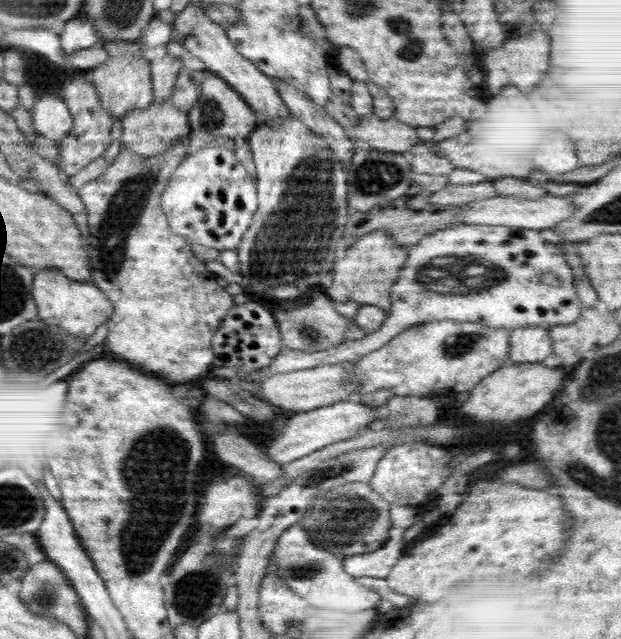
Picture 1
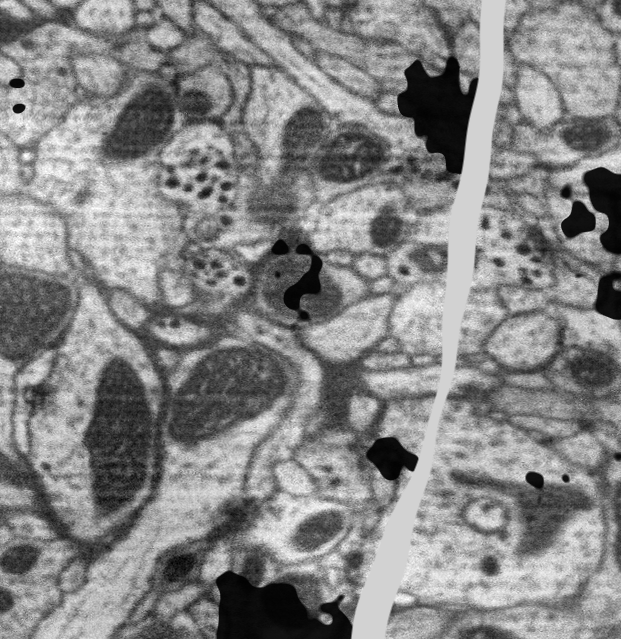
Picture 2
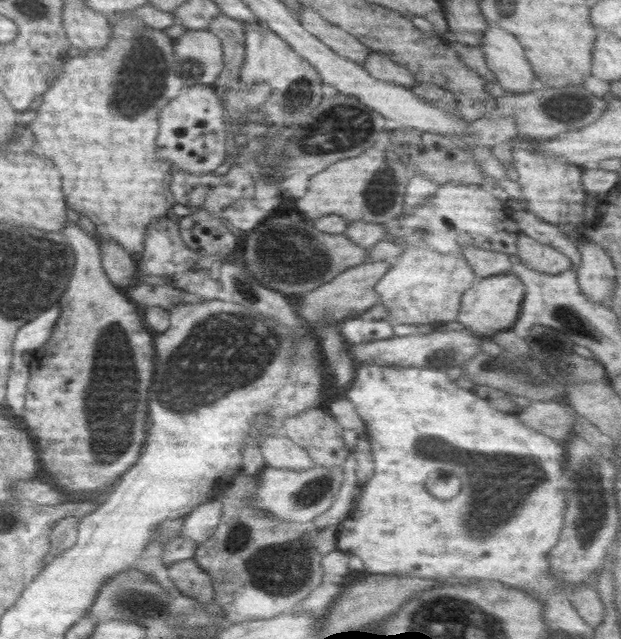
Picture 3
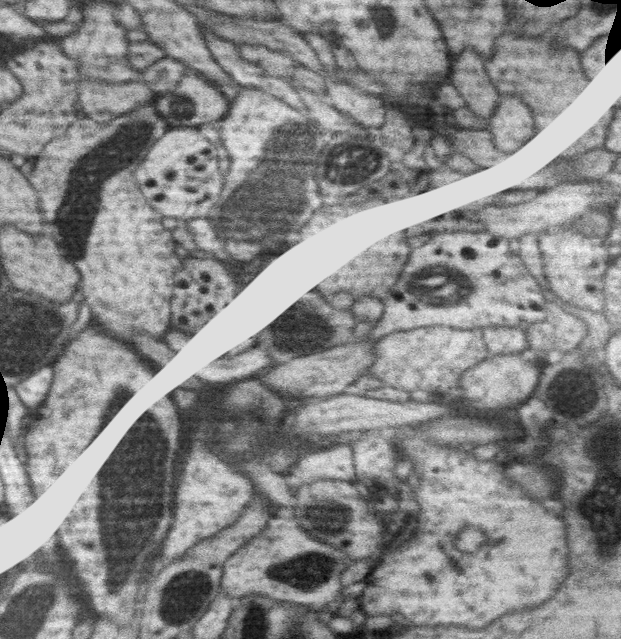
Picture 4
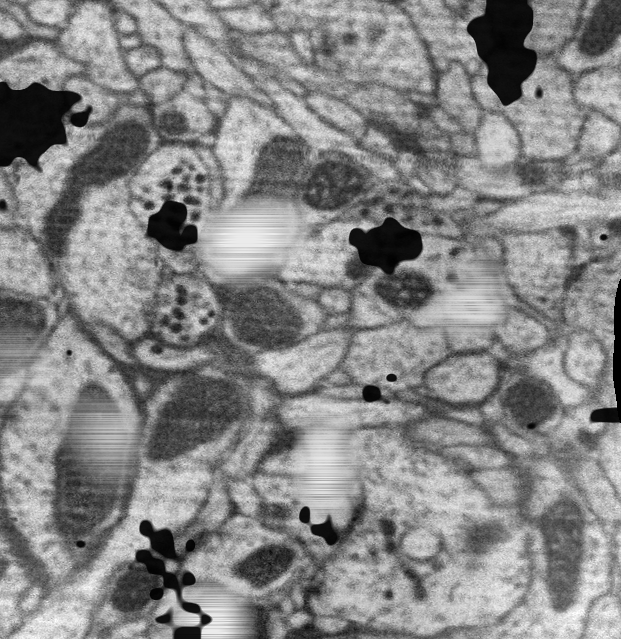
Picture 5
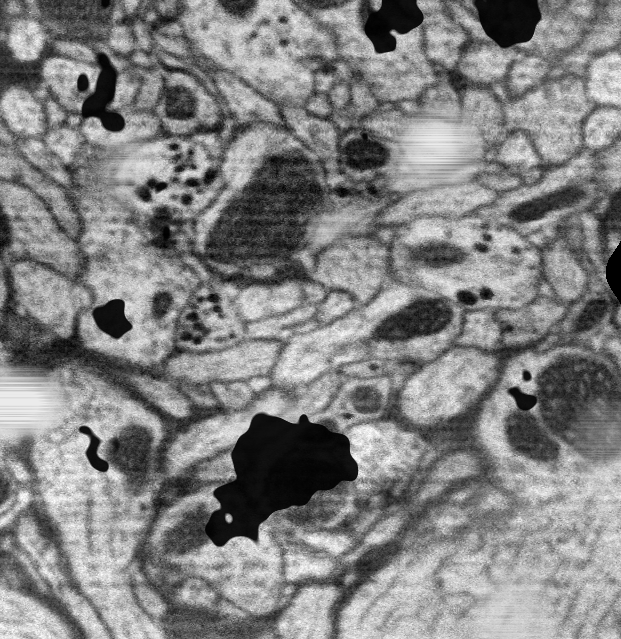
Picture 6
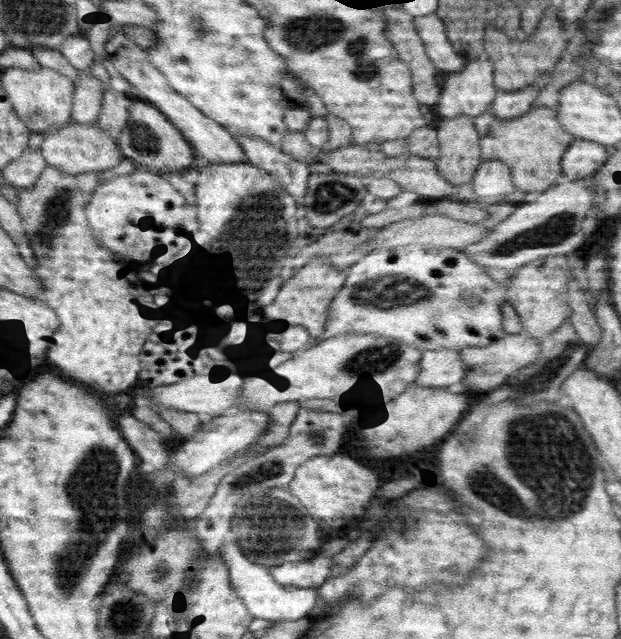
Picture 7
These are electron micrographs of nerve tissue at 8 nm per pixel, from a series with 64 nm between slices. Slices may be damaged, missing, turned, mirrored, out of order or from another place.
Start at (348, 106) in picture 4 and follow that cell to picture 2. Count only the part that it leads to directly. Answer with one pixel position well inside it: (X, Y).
(349, 76)

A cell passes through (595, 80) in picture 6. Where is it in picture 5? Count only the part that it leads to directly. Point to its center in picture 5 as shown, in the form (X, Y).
(607, 90)

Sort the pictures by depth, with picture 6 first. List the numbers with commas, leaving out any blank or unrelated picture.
6, 7, 1, 4, 5, 2, 3

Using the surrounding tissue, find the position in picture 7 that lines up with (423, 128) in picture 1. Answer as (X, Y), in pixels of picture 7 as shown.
(375, 146)

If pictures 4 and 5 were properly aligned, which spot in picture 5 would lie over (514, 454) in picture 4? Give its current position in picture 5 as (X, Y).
(470, 459)

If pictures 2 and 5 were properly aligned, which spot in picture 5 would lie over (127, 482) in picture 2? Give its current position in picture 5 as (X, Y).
(94, 500)

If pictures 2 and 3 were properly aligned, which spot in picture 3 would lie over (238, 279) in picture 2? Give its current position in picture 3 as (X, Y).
(226, 246)

